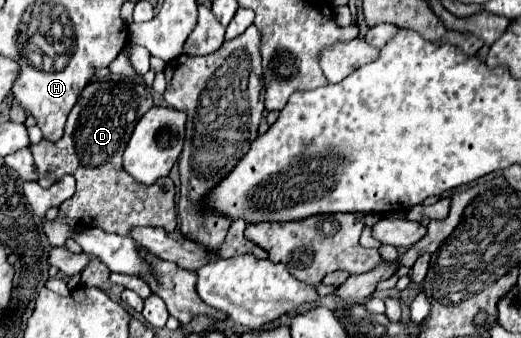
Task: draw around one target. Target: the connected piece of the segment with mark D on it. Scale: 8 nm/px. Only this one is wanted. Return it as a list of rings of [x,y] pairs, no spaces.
[[[95,80],[85,86],[81,92],[77,104],[73,106],[67,124],[65,134],[57,142],[41,140],[37,146],[31,146],[35,166],[39,172],[39,184],[41,186],[53,186],[63,178],[65,174],[75,176],[77,180],[77,192],[73,198],[65,200],[61,204],[61,214],[81,222],[83,226],[97,226],[101,230],[109,230],[115,234],[129,236],[133,228],[139,226],[155,226],[165,228],[167,232],[173,232],[177,228],[177,212],[175,212],[175,186],[171,178],[159,178],[151,188],[137,184],[123,168],[121,168],[121,154],[127,146],[127,140],[137,124],[137,120],[143,116],[143,86],[131,84],[125,80]]]

